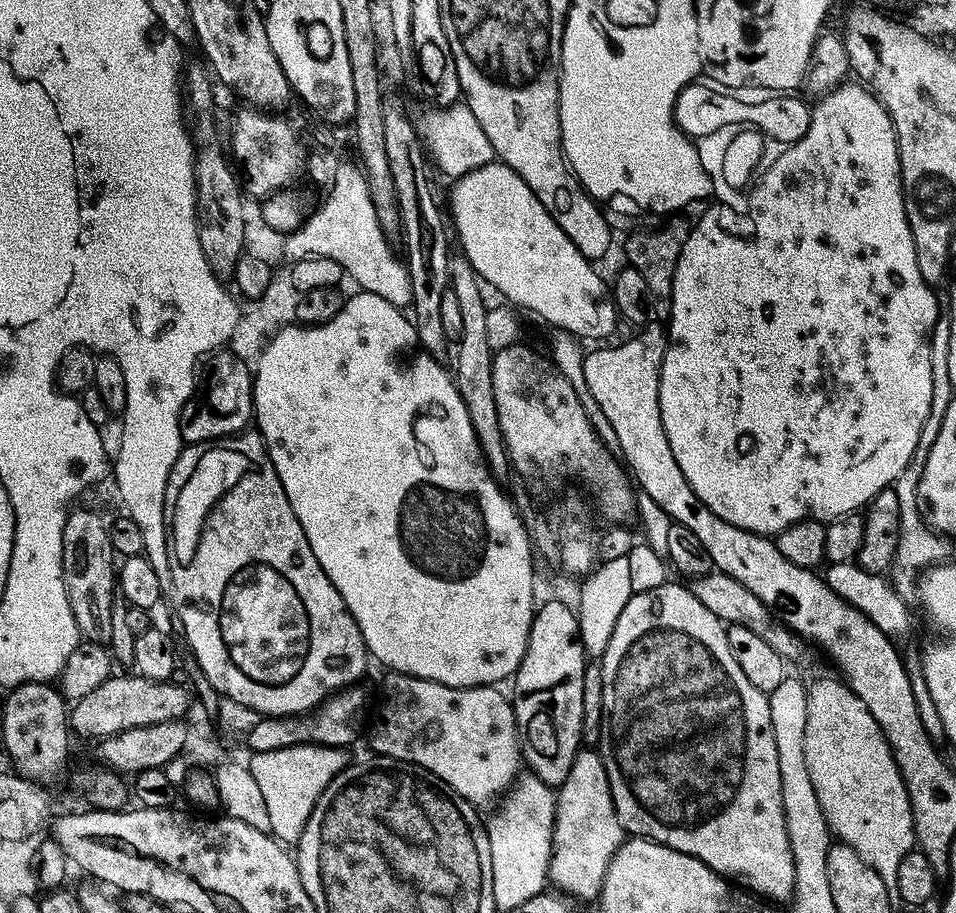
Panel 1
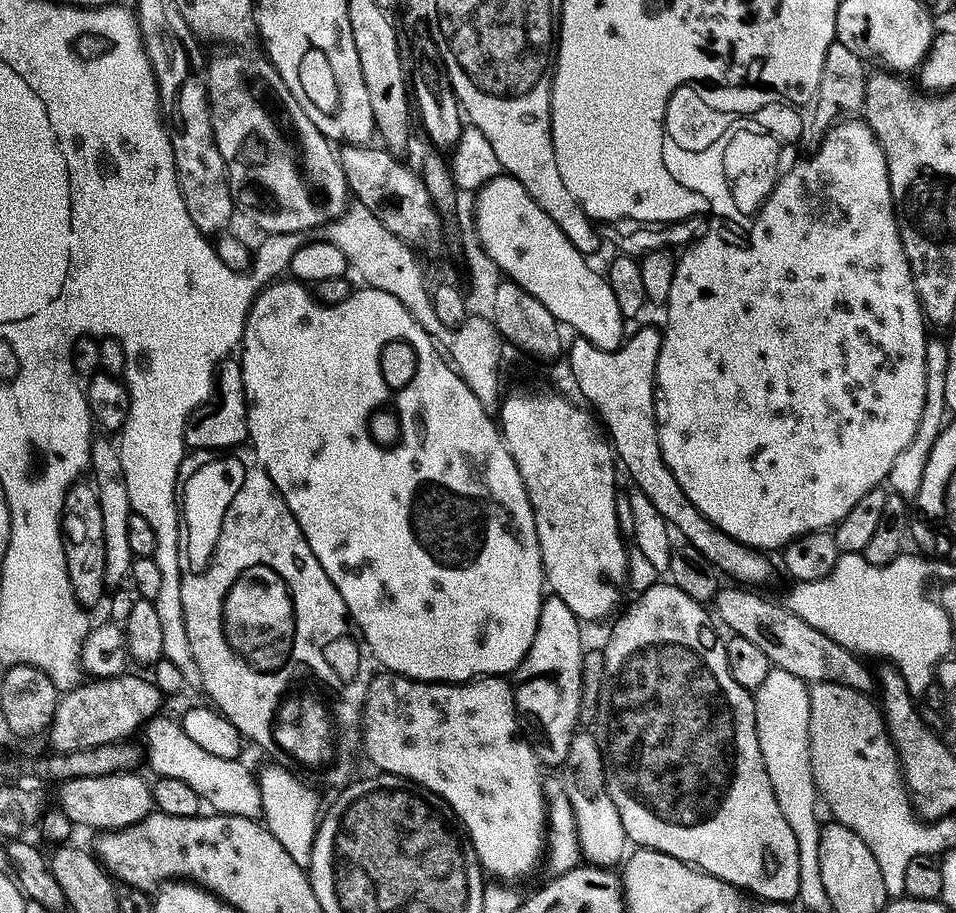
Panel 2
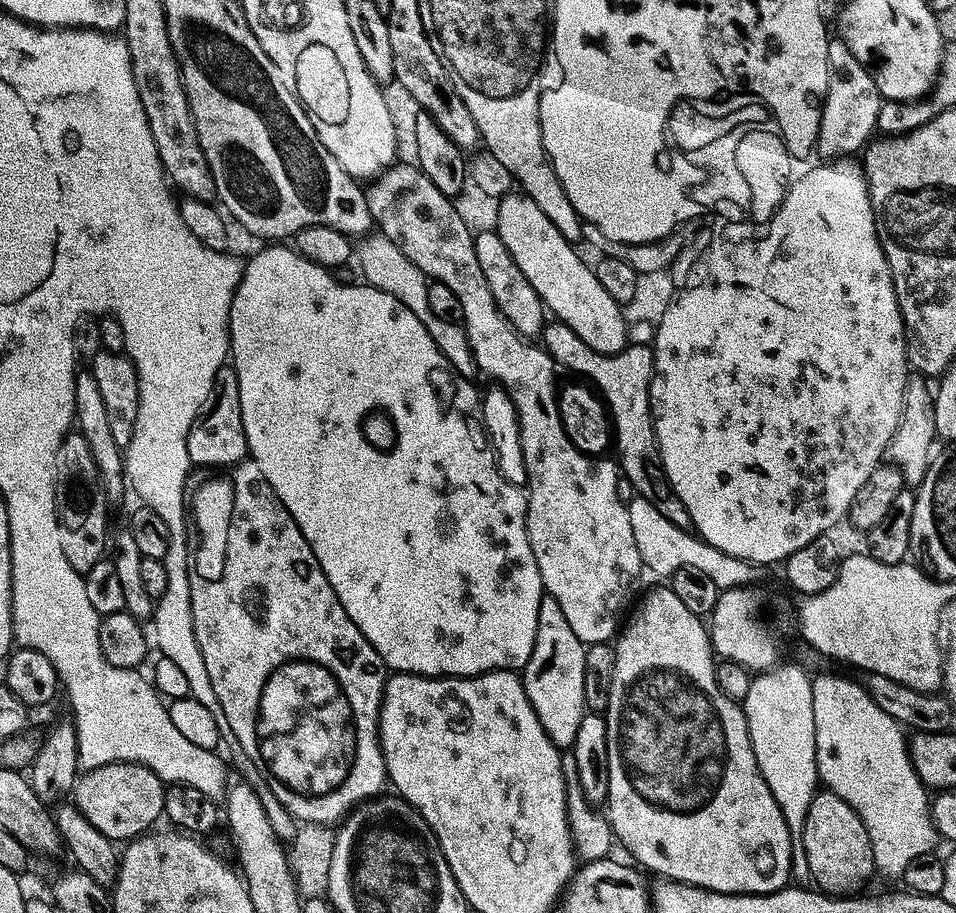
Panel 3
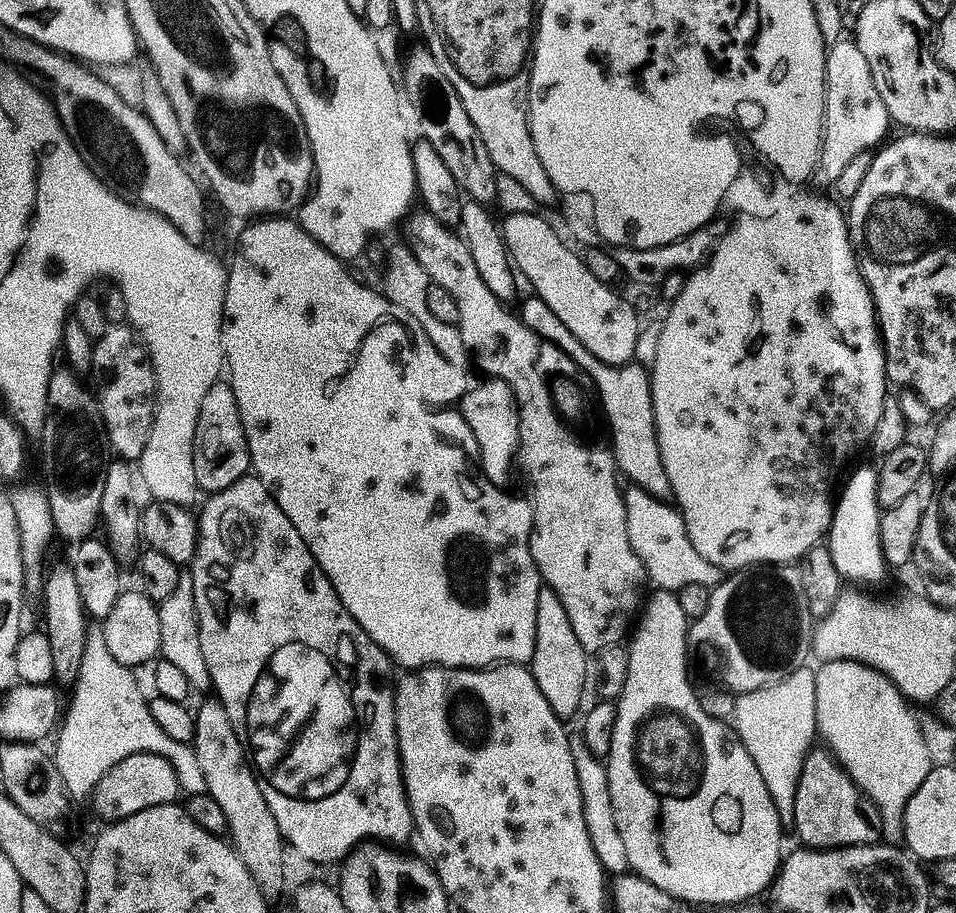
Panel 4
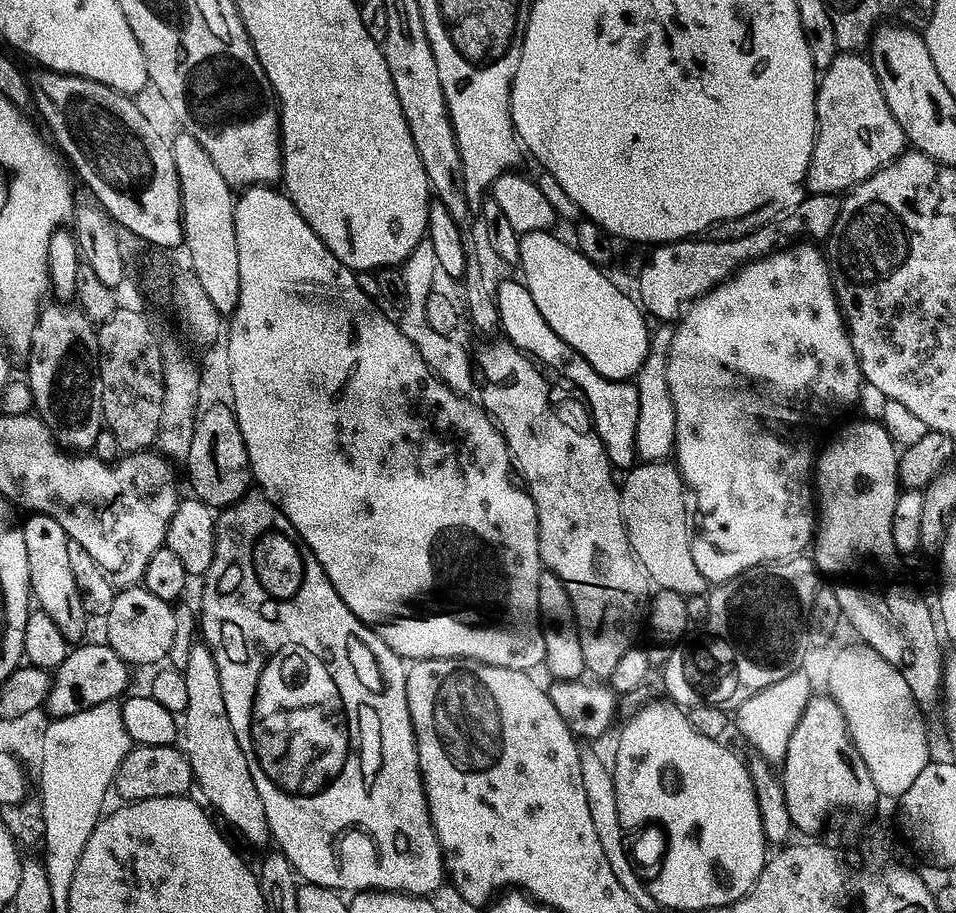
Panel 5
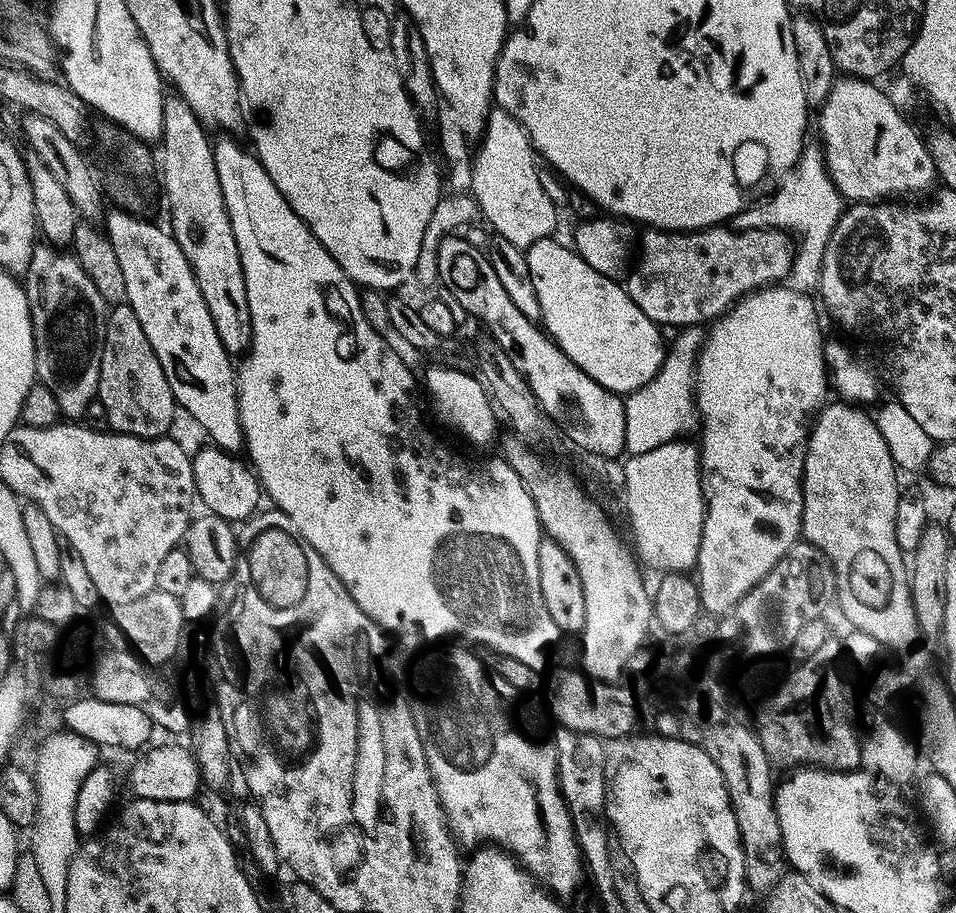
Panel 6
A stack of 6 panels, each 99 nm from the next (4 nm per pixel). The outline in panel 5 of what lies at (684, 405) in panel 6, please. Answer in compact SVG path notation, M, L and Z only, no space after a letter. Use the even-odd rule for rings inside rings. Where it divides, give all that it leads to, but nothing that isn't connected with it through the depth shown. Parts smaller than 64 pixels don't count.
M670 324L656 327L649 343L648 358L636 377L640 400L640 413L636 419L636 454L644 462L667 461L676 450L676 402L668 391L668 355L672 350L675 327Z

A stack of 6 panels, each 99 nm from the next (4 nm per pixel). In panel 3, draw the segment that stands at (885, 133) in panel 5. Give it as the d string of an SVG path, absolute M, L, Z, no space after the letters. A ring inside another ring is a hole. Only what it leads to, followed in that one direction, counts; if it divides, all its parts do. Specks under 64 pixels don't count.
M833 39L829 46L829 86L821 114L819 155L824 155L823 159L831 162L853 157L856 151L859 153L877 135L881 103L879 88L866 66L854 56L854 51L843 39Z

